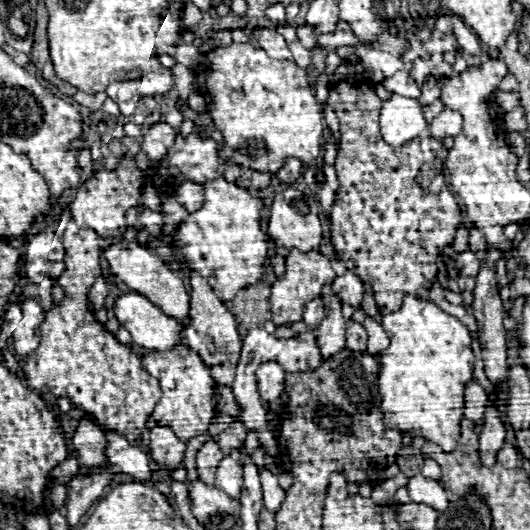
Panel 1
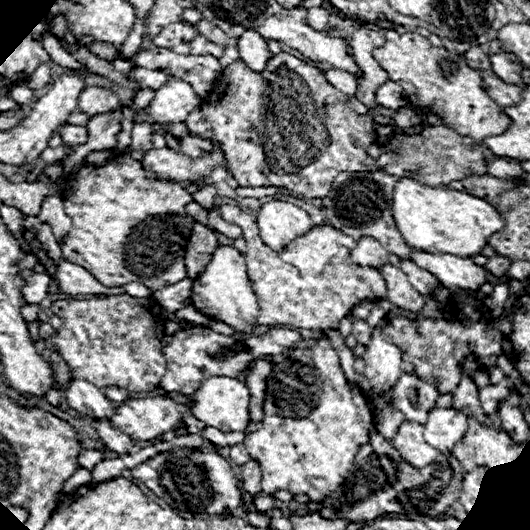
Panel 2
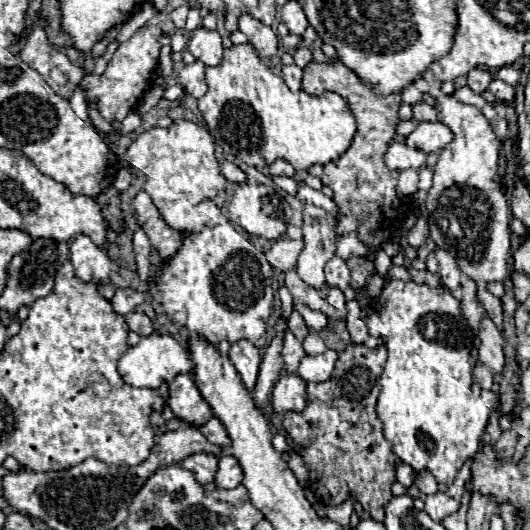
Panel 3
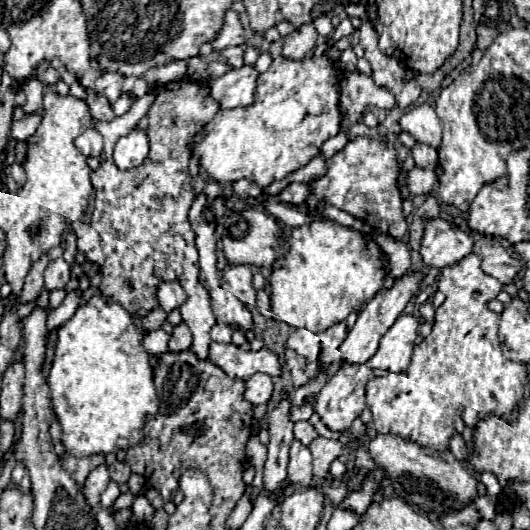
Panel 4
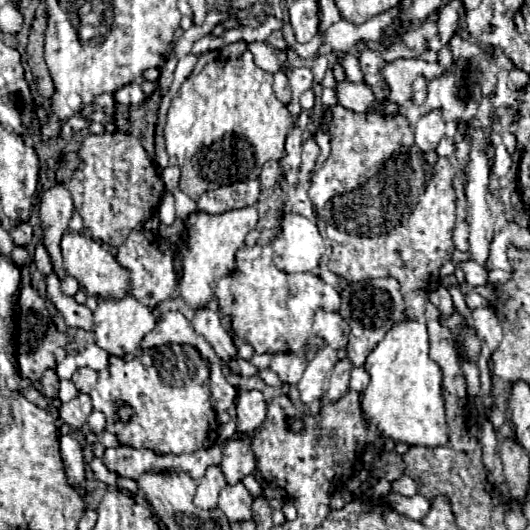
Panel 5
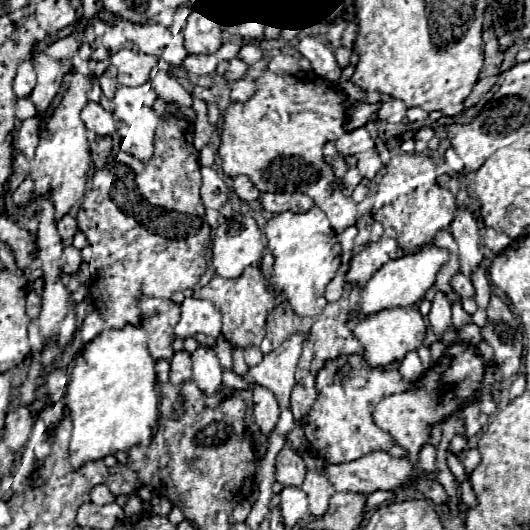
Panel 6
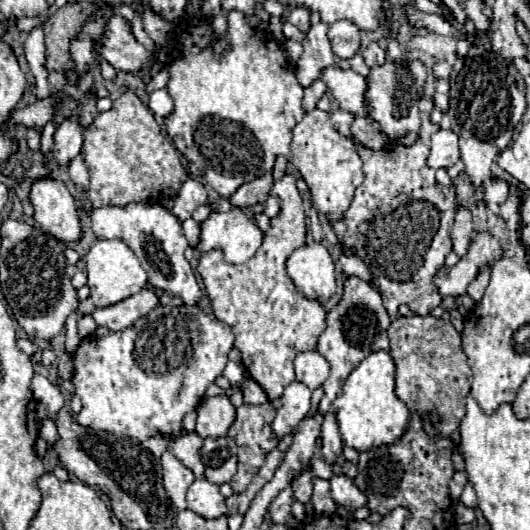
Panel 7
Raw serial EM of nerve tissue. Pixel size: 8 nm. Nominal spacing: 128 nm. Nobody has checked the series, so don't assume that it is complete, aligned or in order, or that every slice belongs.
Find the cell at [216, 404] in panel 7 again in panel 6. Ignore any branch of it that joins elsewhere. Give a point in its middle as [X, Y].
[265, 409]

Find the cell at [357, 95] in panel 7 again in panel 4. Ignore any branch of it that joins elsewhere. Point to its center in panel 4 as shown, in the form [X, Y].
[131, 151]

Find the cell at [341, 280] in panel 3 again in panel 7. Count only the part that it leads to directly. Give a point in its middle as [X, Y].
[312, 367]

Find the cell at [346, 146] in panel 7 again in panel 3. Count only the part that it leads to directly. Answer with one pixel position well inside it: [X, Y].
[209, 0]

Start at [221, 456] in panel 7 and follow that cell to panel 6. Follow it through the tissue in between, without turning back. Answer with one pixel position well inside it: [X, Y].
[290, 471]

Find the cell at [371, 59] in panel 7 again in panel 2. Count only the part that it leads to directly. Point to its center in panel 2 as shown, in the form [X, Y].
[153, 79]

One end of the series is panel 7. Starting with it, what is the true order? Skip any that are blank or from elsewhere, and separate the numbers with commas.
7, 2, 5, 6, 1, 4, 3

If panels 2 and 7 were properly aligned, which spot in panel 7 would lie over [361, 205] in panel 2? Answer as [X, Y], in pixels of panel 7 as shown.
[358, 329]

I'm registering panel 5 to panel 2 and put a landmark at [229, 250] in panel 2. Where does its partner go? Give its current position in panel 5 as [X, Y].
[248, 222]

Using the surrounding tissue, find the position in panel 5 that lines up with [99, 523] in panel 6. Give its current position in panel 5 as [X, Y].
[415, 516]

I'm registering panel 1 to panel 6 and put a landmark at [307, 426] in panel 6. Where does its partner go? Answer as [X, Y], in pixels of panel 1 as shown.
[218, 403]

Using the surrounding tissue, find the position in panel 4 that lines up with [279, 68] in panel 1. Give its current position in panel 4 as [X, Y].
[275, 80]

